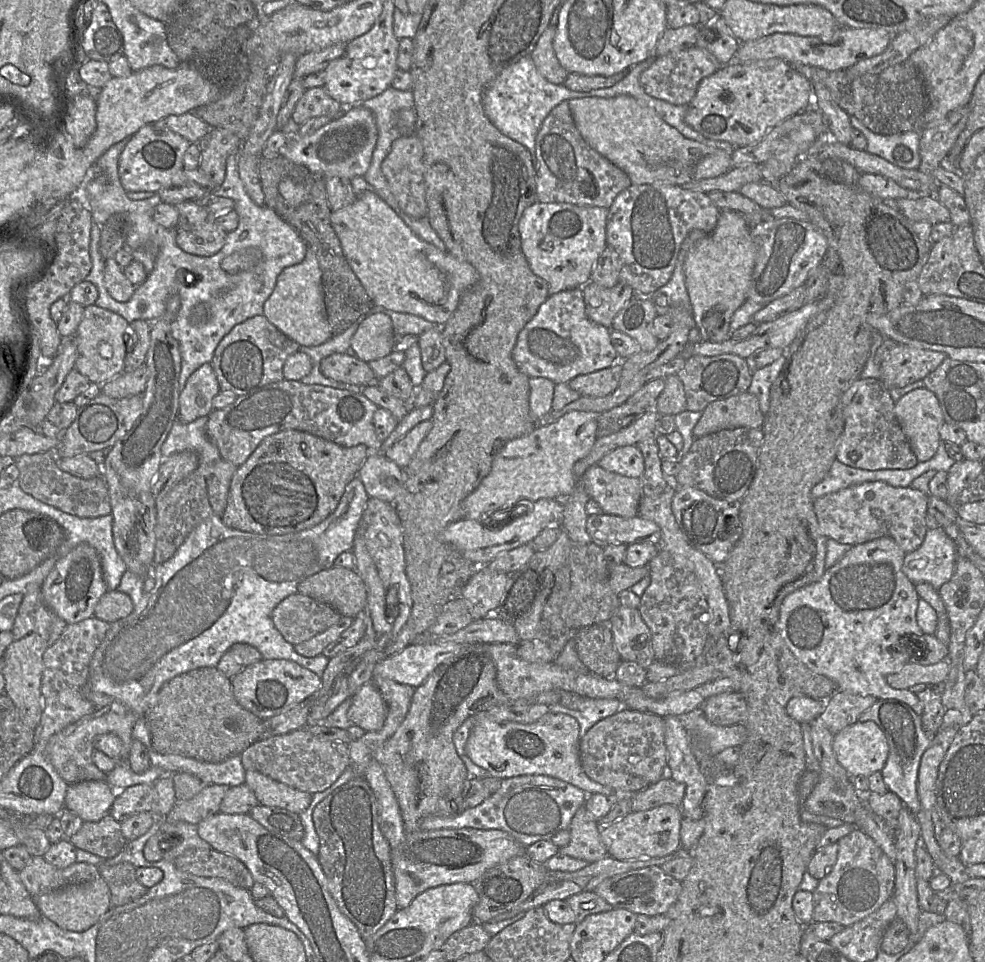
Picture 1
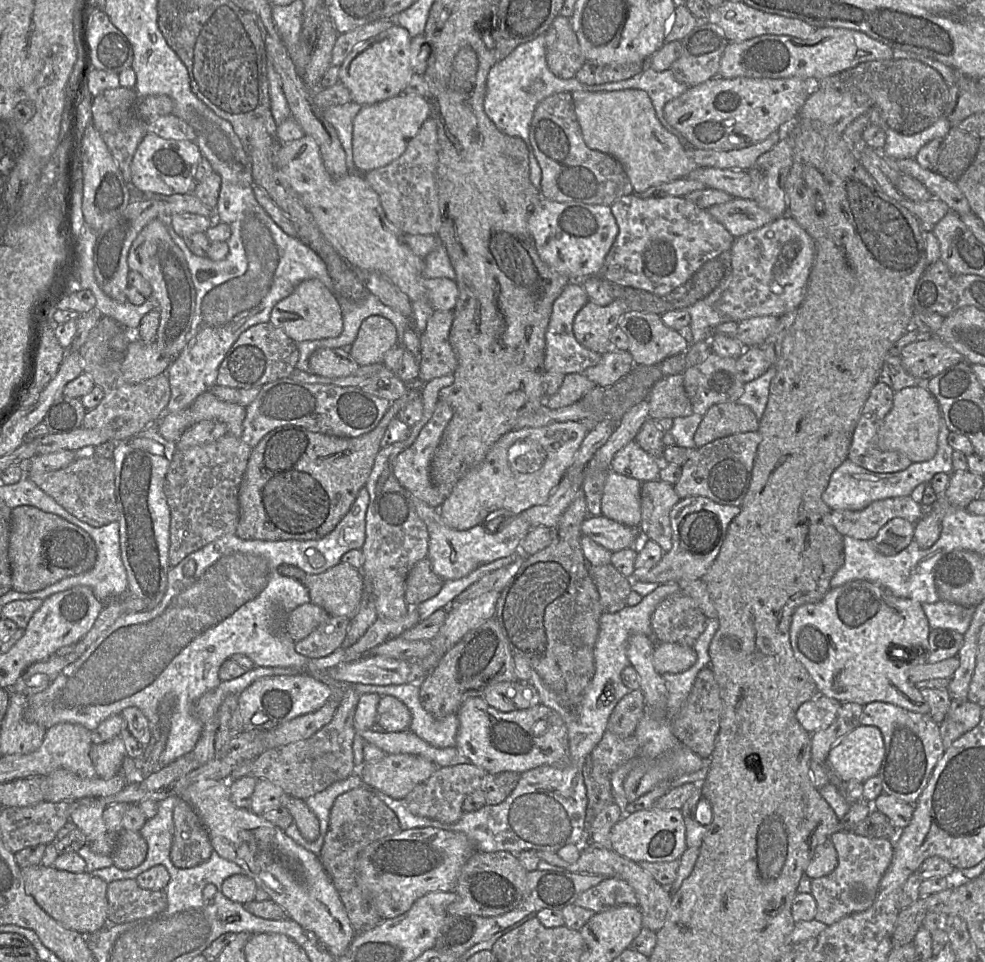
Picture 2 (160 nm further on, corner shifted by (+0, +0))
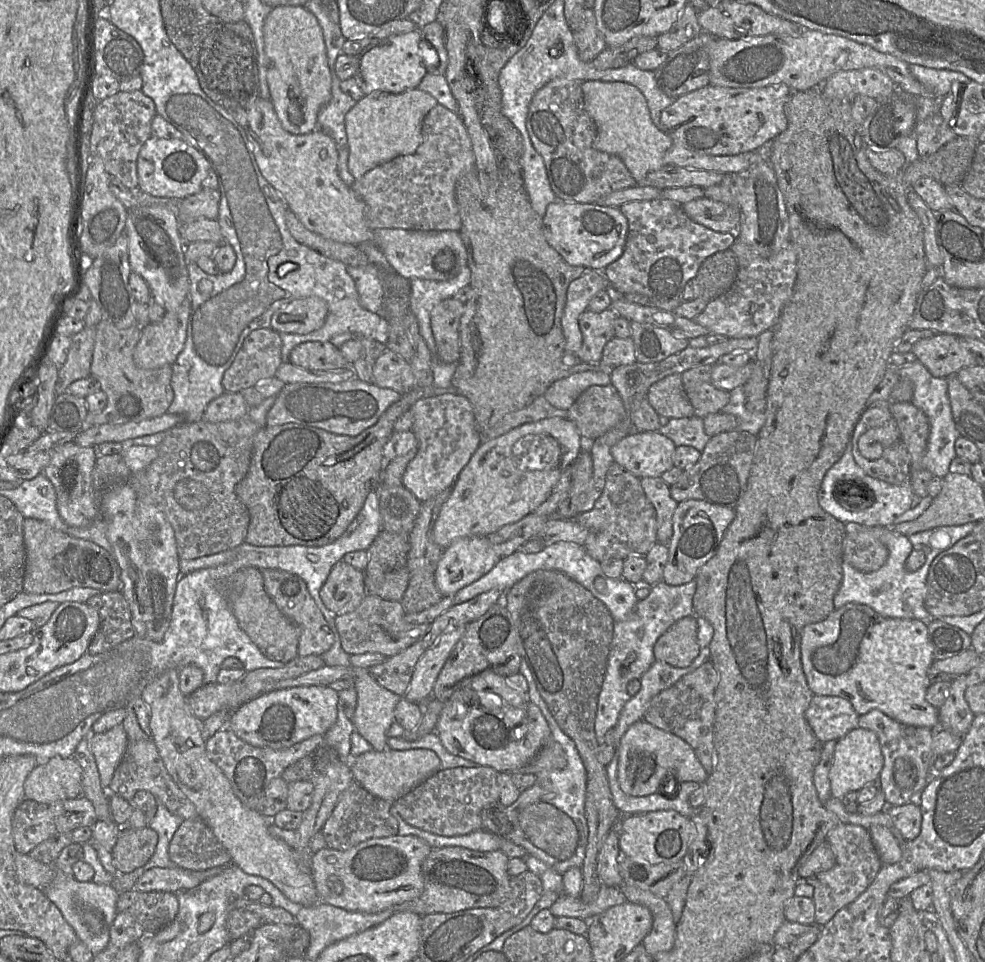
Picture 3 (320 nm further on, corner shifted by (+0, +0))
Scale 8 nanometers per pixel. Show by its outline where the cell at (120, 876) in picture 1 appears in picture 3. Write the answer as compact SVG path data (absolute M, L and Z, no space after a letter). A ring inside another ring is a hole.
M135 888L119 892L118 912L129 912L145 934L154 934L171 923L178 913L178 900L173 892L142 892Z

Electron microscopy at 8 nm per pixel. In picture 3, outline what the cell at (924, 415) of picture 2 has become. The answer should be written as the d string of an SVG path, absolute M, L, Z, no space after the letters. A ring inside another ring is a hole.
M891 417L878 428L864 433L858 442L860 454L868 460L878 460L883 457L885 450L895 442L902 442L896 420Z

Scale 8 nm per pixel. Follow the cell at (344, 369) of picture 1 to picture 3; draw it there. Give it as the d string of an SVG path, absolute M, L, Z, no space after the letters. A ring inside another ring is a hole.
M330 341L304 342L292 349L289 362L308 371L343 370L350 367Z

